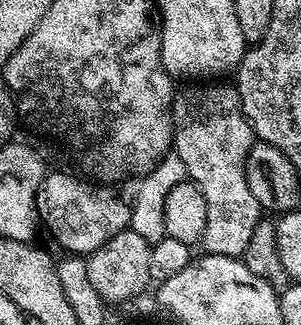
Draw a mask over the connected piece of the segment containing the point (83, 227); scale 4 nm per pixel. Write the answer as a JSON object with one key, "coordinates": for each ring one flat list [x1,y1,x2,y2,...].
{"coordinates":[[45,172,42,183,36,192,36,215,41,226,48,228,48,233,61,245,68,249,72,255,87,255,93,253,98,247,102,247,114,235,118,235,128,228,129,206,120,201,114,201,110,197,99,197,96,193,91,193,88,189,83,189,72,177,67,177,64,173]]}

